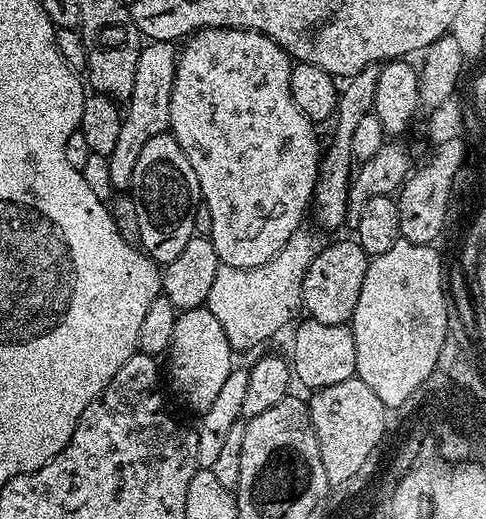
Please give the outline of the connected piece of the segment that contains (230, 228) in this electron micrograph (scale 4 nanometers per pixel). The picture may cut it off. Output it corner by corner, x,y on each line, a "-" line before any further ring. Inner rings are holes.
202,28
195,32
183,43
183,48
178,52
178,65
174,74
174,85
170,98
170,126
169,135
184,150
188,162
192,162
192,170
196,170
196,182
202,191
201,203
208,206
208,214
212,214
212,230
210,241
216,246
216,254
222,264
232,267
250,268
264,266
279,252
280,249
292,238
297,228
303,227
305,216
311,207
314,198
314,186
317,184
318,161
320,159
320,144
318,148
318,136
314,133
315,121
310,120
292,102
290,90
291,57
287,56
284,49
277,45
272,38
252,29
234,28

